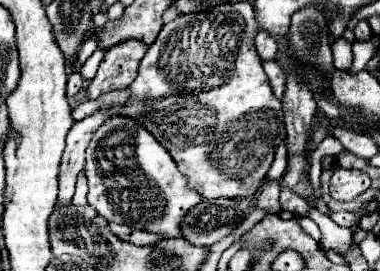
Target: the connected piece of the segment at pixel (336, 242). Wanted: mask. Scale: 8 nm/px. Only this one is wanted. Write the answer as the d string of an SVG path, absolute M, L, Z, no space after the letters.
M312 210L310 218L318 224L322 238L320 238L320 246L324 250L332 250L338 254L348 254L352 250L352 230L350 228L342 228L338 224L334 224L326 214Z

